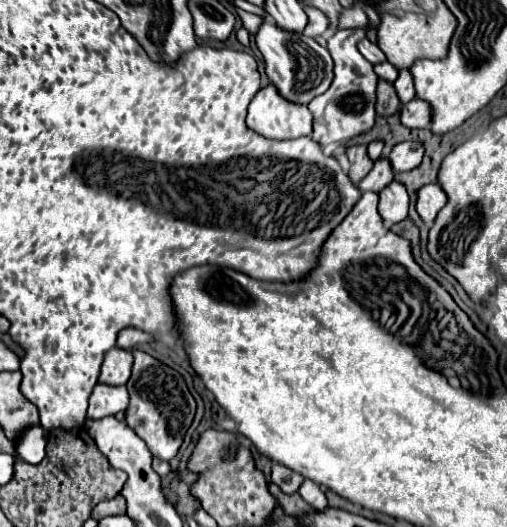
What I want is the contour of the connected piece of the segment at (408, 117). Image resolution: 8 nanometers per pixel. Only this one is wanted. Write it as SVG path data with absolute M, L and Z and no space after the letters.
M415 97L401 107L401 123L411 129L429 129L433 119L433 109L423 99Z

